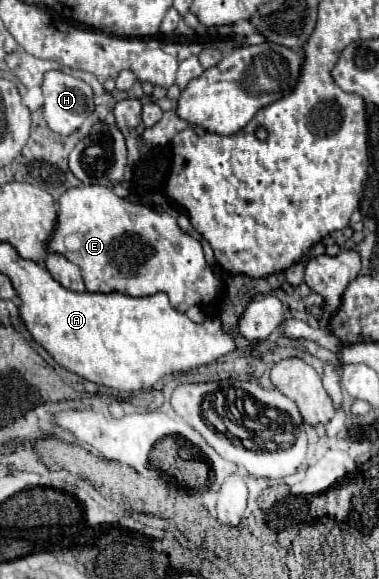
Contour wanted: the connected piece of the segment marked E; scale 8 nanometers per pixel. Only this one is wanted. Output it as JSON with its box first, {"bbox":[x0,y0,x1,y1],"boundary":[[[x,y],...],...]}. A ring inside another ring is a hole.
{"bbox":[46,186,220,316],"boundary":[[[78,186],[70,188],[60,196],[58,218],[50,240],[46,242],[50,252],[58,252],[74,262],[82,270],[82,278],[88,292],[120,292],[128,296],[150,296],[154,292],[166,292],[170,304],[180,312],[186,312],[190,306],[200,306],[206,316],[216,314],[214,306],[220,298],[220,278],[206,264],[204,252],[198,240],[184,234],[176,218],[166,212],[154,212],[146,206],[132,204],[120,196],[116,196],[106,186]]]}

